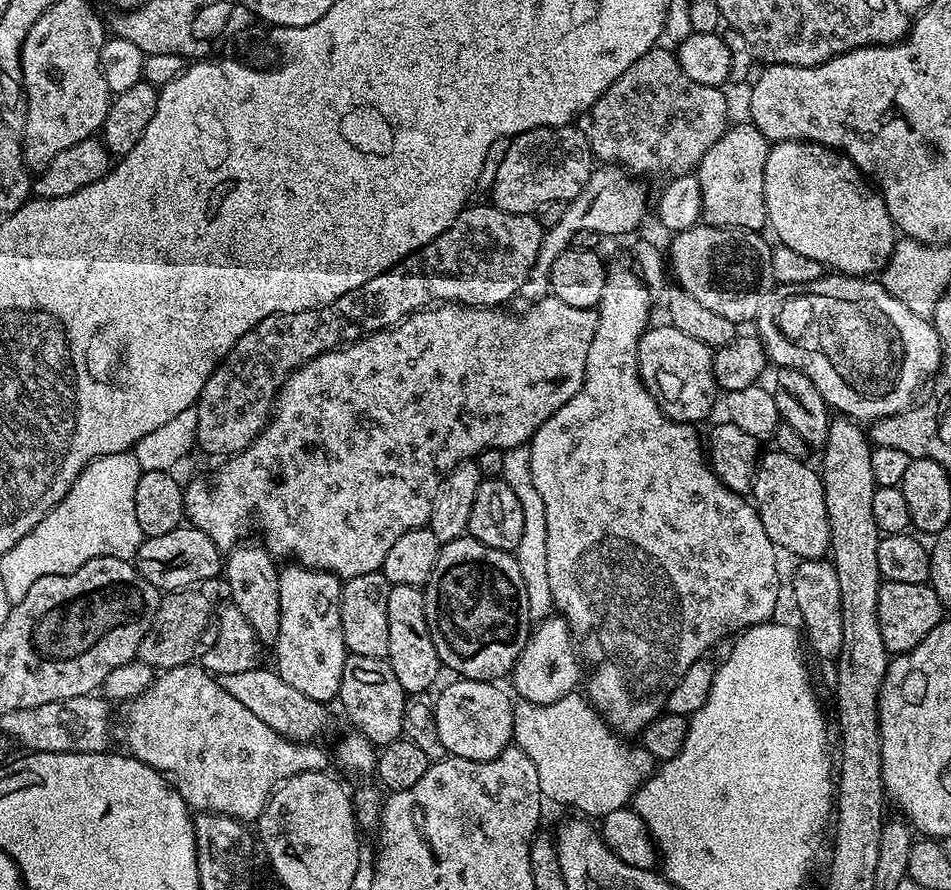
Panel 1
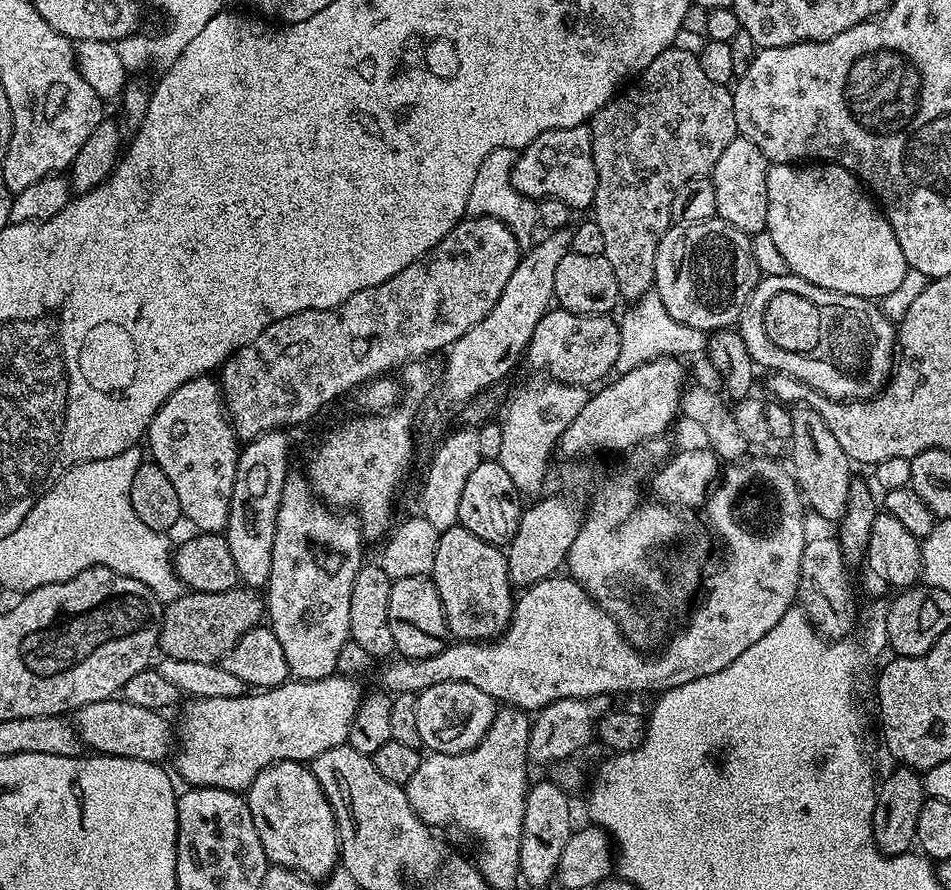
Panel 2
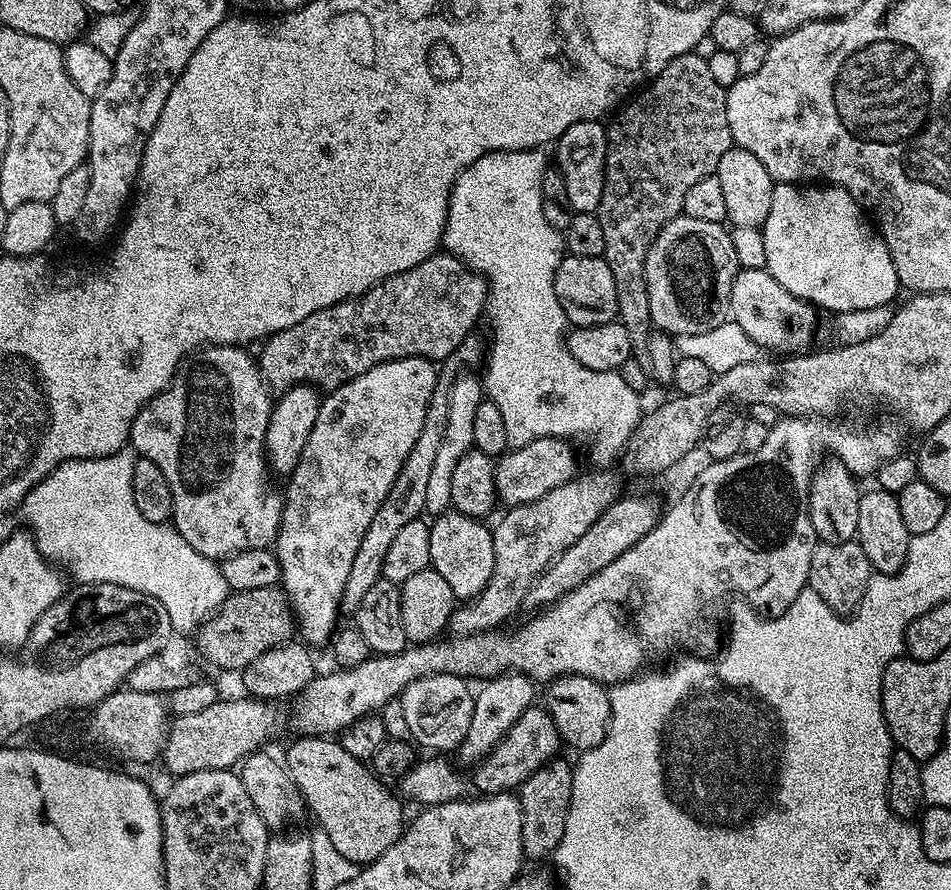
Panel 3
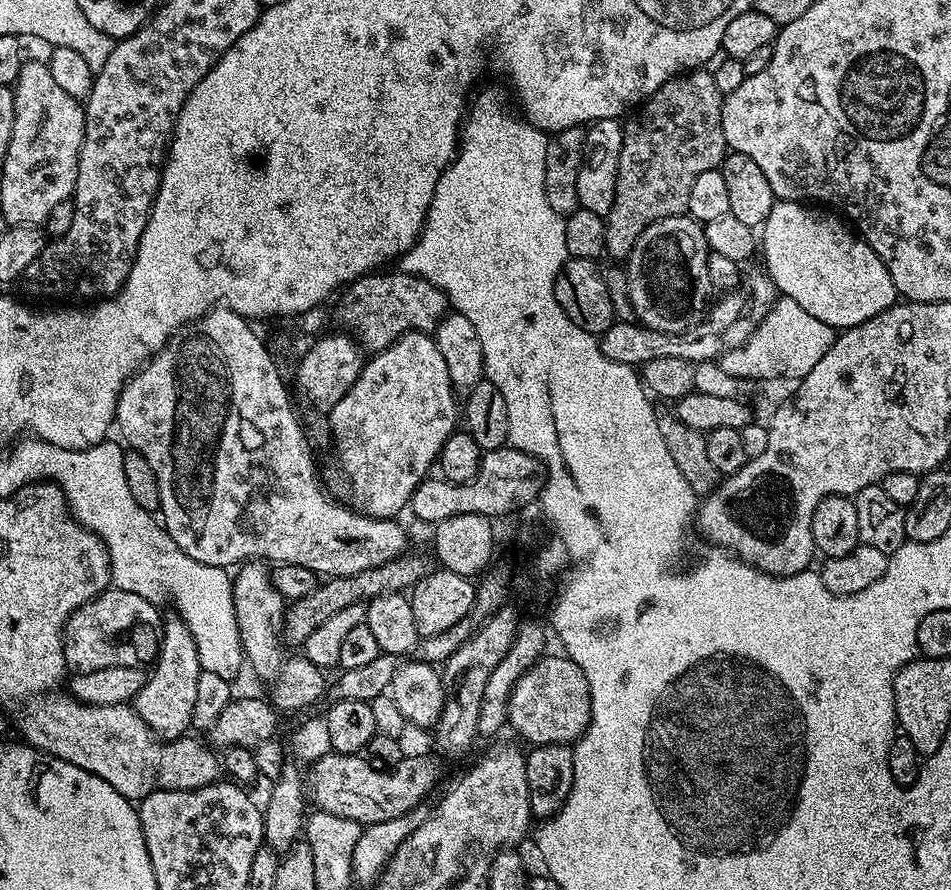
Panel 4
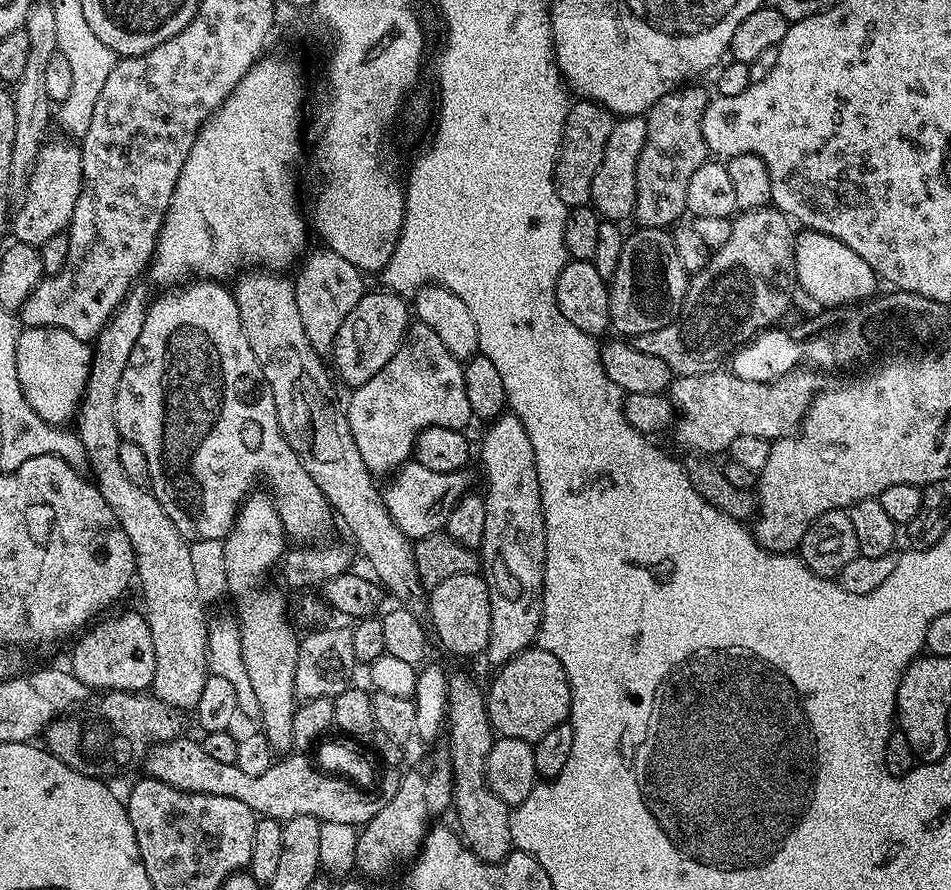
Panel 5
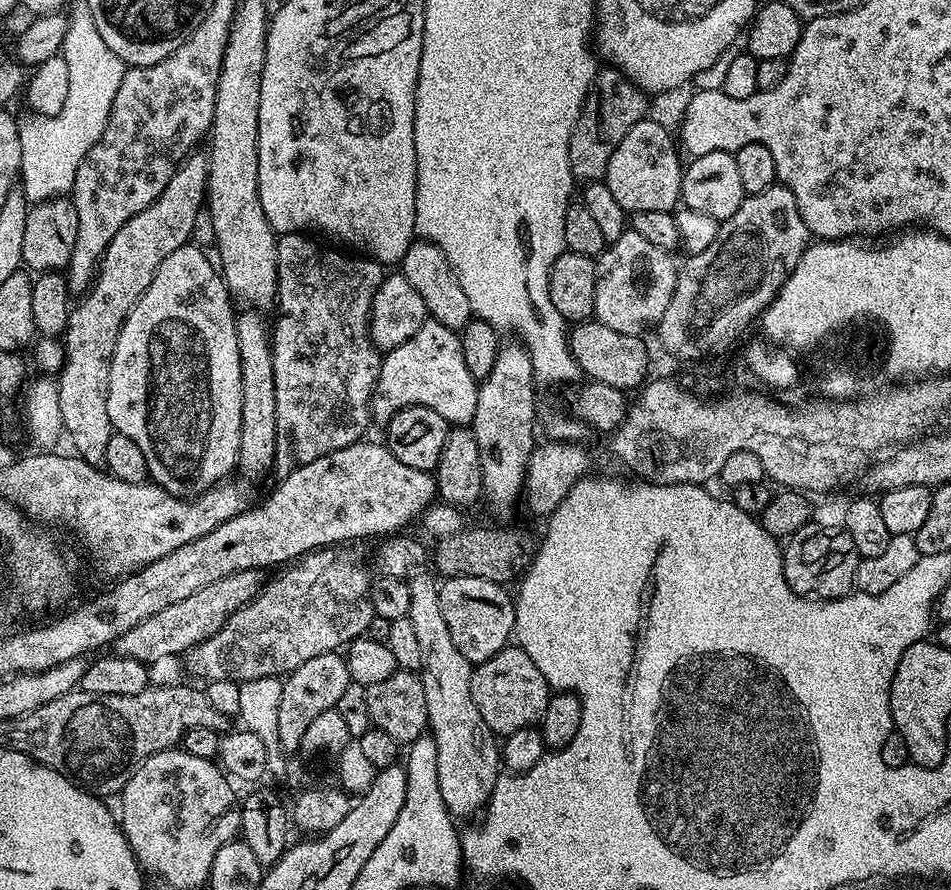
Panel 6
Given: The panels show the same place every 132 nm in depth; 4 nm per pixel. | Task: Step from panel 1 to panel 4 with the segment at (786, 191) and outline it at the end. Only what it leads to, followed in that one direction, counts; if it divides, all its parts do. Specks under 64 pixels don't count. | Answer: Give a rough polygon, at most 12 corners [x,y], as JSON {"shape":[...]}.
{"shape":[[777,200],[762,225],[777,293],[835,330],[897,303],[839,215]]}

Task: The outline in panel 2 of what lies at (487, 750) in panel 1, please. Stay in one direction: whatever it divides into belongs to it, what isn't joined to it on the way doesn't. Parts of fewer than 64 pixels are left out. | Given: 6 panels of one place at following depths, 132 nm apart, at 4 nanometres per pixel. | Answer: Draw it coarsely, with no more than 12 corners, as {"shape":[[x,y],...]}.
{"shape":[[470,682],[416,696],[420,743],[469,752],[490,730],[497,701]]}

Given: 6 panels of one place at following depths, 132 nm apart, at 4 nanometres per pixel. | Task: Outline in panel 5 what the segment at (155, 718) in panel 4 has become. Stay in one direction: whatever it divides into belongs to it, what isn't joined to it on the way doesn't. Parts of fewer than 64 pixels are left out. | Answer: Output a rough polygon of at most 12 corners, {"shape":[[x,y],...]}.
{"shape":[[133,285],[94,342],[74,417],[136,555],[151,695],[195,709],[208,625],[193,545],[118,454],[116,395],[145,325]]}

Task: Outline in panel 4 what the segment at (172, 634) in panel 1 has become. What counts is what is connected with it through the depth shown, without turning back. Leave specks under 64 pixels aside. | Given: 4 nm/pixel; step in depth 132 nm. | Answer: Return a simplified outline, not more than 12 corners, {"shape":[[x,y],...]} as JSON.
{"shape":[[399,556],[362,574],[325,579],[291,601],[285,645],[306,638],[346,606],[407,593],[430,571]]}

